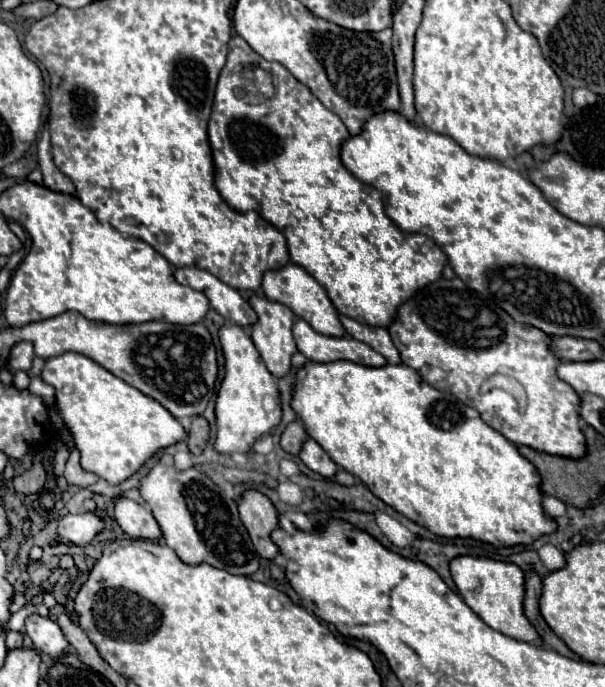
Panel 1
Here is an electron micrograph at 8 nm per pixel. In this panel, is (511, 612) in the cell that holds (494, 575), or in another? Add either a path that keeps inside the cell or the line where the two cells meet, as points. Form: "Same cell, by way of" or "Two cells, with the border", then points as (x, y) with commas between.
Same cell, by way of (509, 593)

